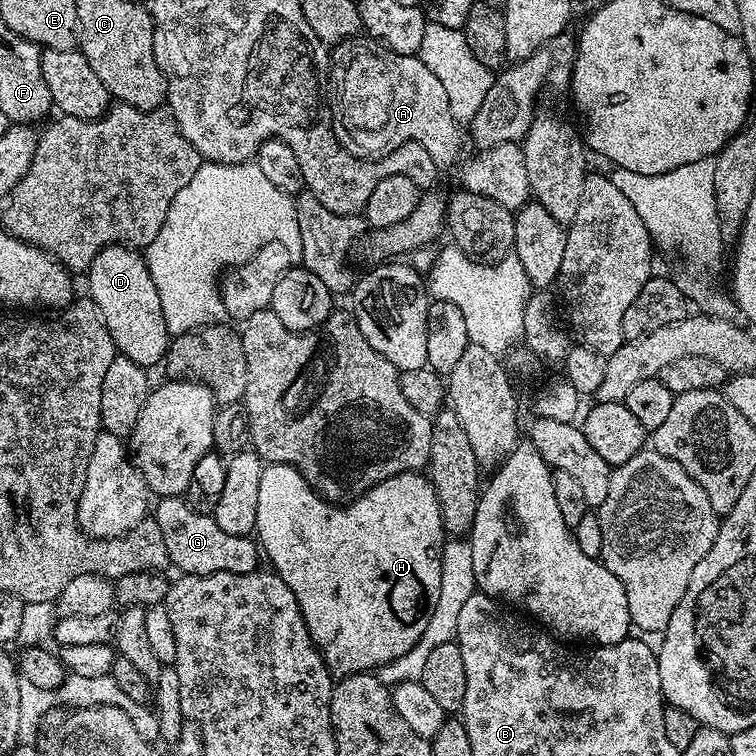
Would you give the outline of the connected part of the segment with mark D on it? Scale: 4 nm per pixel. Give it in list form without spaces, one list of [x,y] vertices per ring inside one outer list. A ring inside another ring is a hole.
[[[111,244],[90,262],[86,279],[87,295],[95,302],[106,330],[110,330],[117,353],[146,369],[151,369],[152,364],[159,365],[168,353],[170,333],[162,314],[162,301],[158,299],[158,286],[154,286],[154,278],[150,278],[147,259],[126,244]]]

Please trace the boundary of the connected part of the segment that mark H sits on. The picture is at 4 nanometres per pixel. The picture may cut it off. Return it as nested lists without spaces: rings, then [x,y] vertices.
[[[265,464],[262,470],[262,483],[258,485],[258,522],[256,523],[256,531],[254,533],[255,539],[258,541],[259,547],[262,549],[263,555],[266,560],[269,560],[271,571],[275,572],[277,576],[282,578],[282,582],[286,582],[286,586],[290,586],[290,590],[294,594],[294,598],[298,602],[298,606],[302,610],[302,618],[306,622],[306,630],[310,634],[310,638],[316,647],[320,650],[320,655],[324,658],[324,665],[328,667],[329,672],[333,677],[343,678],[351,676],[354,672],[366,672],[381,668],[386,662],[390,662],[394,658],[402,658],[402,654],[406,654],[406,650],[410,650],[410,646],[414,646],[414,642],[418,642],[418,638],[422,638],[422,630],[426,630],[426,622],[430,622],[430,614],[434,614],[434,606],[438,606],[438,590],[442,590],[442,550],[444,549],[444,541],[446,533],[444,531],[444,523],[440,517],[440,507],[438,506],[438,498],[436,491],[432,485],[432,481],[428,479],[427,475],[420,472],[403,472],[397,476],[386,478],[382,482],[378,482],[371,490],[365,492],[364,495],[356,497],[355,500],[343,505],[333,506],[317,494],[312,487],[305,482],[302,474],[294,466],[289,464]]]

